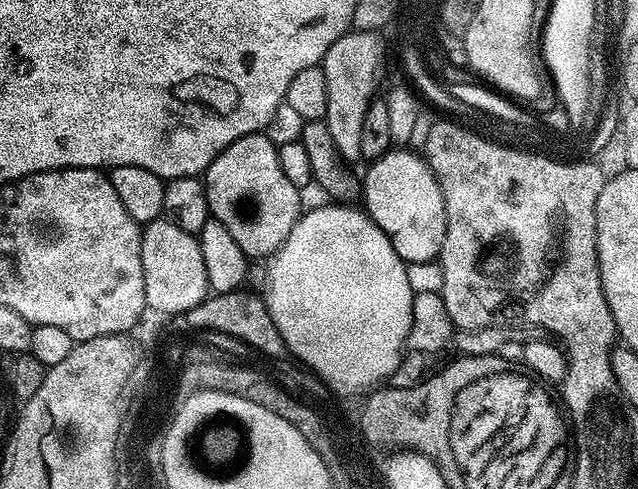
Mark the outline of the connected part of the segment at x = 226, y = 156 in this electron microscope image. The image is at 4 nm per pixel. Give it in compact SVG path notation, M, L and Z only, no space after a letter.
M264 131L251 133L230 143L230 147L226 147L226 151L222 151L222 155L218 155L214 163L210 163L210 167L202 174L209 214L218 223L222 223L226 231L230 231L234 243L242 247L242 251L249 259L271 258L290 235L291 229L302 214L301 190L296 189L294 183L290 183L290 179L286 179L286 174L278 163L277 142L275 140L272 142L268 135Z

